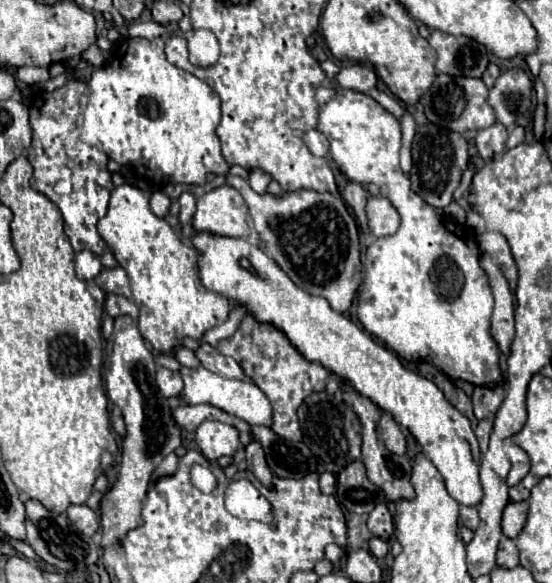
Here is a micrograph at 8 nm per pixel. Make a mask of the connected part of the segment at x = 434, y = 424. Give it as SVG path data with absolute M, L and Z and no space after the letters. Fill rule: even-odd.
M182 193L178 203L182 239L190 241L198 253L198 277L206 289L230 299L234 305L248 305L248 313L252 313L256 321L280 329L304 359L324 365L324 369L344 379L358 395L368 397L378 409L392 413L394 421L416 437L424 455L442 473L448 493L460 505L476 505L482 499L479 464L473 455L481 453L474 430L470 421L446 401L444 393L432 381L404 369L396 353L378 345L364 329L356 327L342 313L336 313L324 297L304 293L296 287L260 247L238 237L198 233L192 227L192 215L196 211L196 197L192 193ZM242 259L248 259L254 271L244 269L240 265Z

